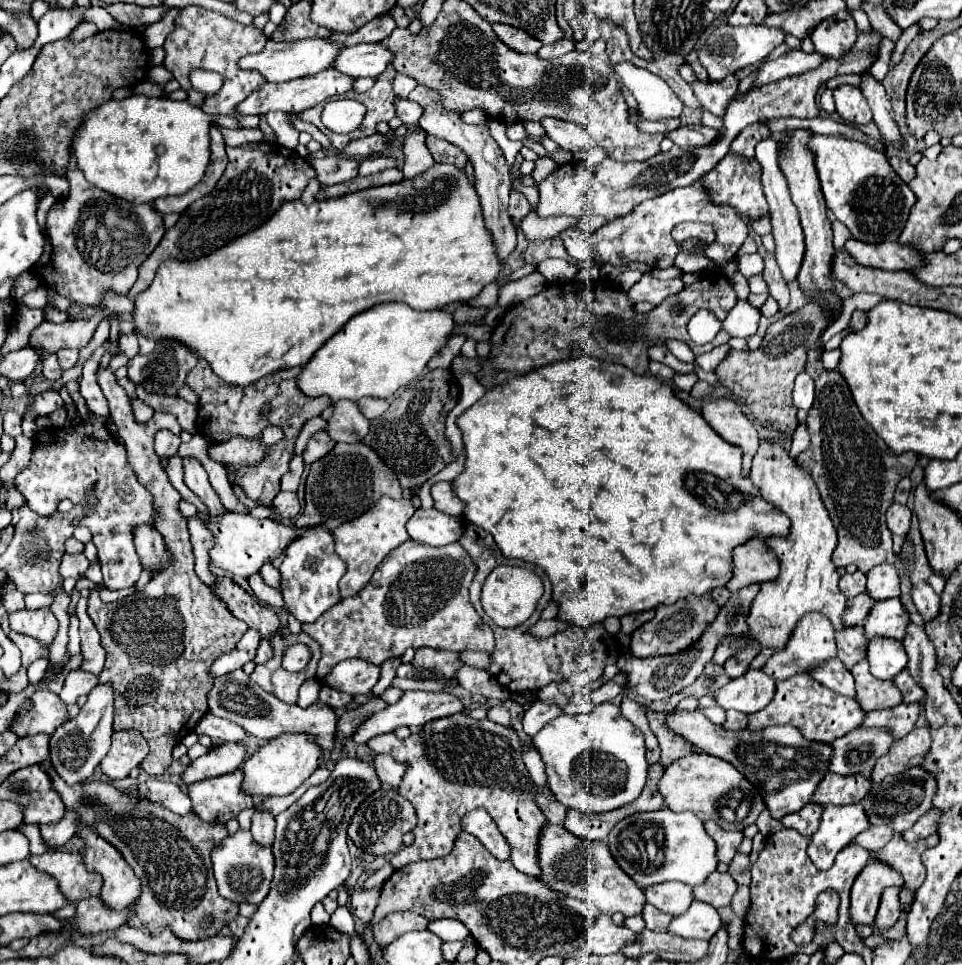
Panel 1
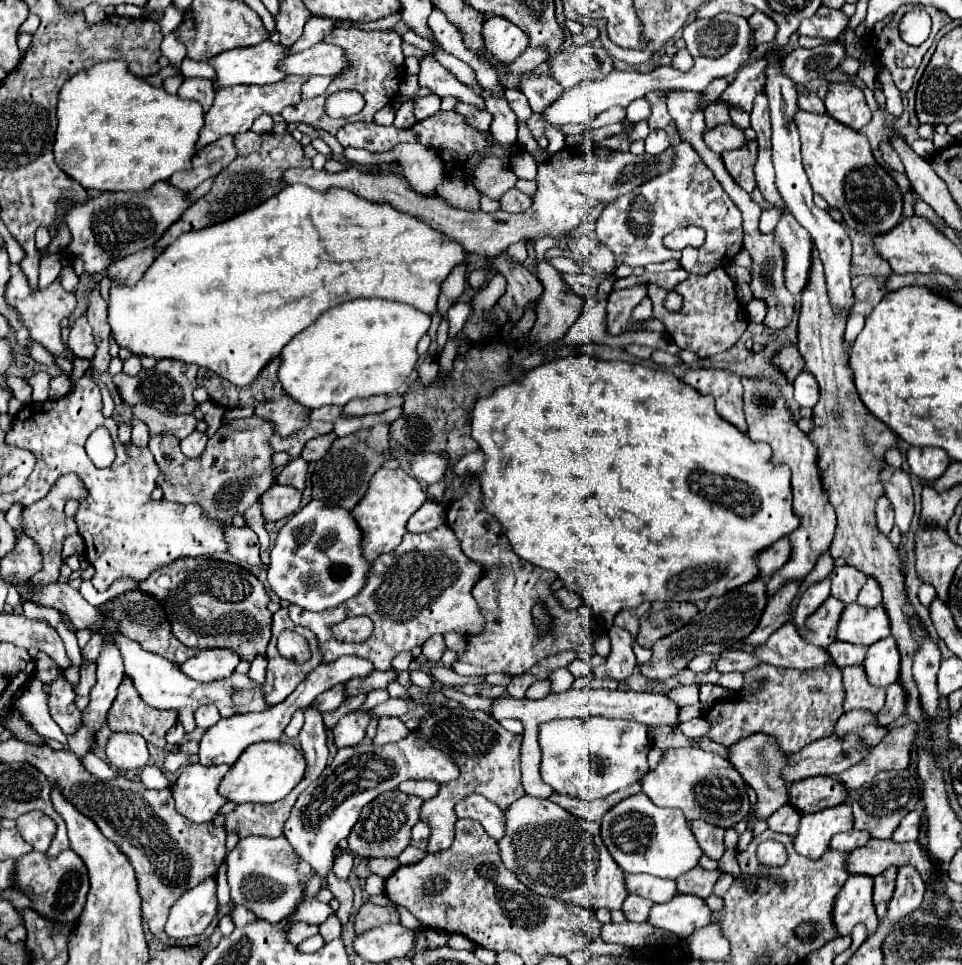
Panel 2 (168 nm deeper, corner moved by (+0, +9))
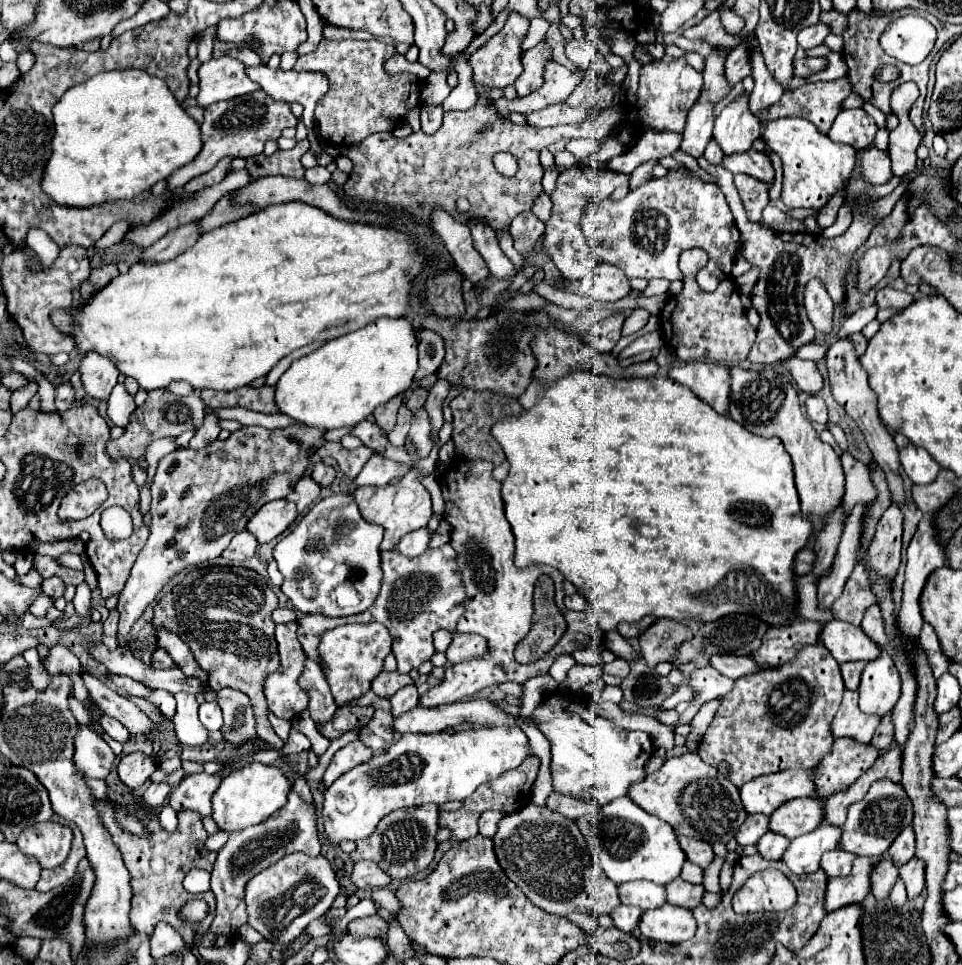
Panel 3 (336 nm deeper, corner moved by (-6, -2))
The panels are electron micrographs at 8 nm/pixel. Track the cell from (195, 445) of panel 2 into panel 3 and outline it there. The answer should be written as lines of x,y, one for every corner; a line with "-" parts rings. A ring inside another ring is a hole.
208,413
206,419
204,419
204,425
196,431
196,435
190,439
190,447
192,449
204,449
204,445
210,445
220,433
220,427
218,427
218,419

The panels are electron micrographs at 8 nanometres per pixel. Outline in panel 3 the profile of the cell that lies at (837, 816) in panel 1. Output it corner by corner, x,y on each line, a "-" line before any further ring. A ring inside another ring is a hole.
822,823
812,833
796,837
790,843
790,847
784,851
782,861
796,875
818,871
820,869
822,853
826,853
830,849
836,849
836,845
840,843
840,829
842,827

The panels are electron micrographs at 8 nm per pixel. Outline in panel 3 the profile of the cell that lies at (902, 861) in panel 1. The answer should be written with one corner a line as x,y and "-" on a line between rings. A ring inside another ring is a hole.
888,855
880,857
856,857
852,873
848,877
834,877
828,879
828,891
826,891
826,909
834,911
850,903
860,903
864,897
868,897
872,883
868,881
868,873
872,873
872,865
876,861
884,861

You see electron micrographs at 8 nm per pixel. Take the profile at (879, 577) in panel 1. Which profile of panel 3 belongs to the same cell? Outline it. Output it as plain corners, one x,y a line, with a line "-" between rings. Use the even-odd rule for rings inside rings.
872,605
872,609
866,609
864,619
862,619
862,629
882,649
888,647
888,639
886,639
886,633
884,633
884,623
882,623
882,615
880,615
880,607
878,605

